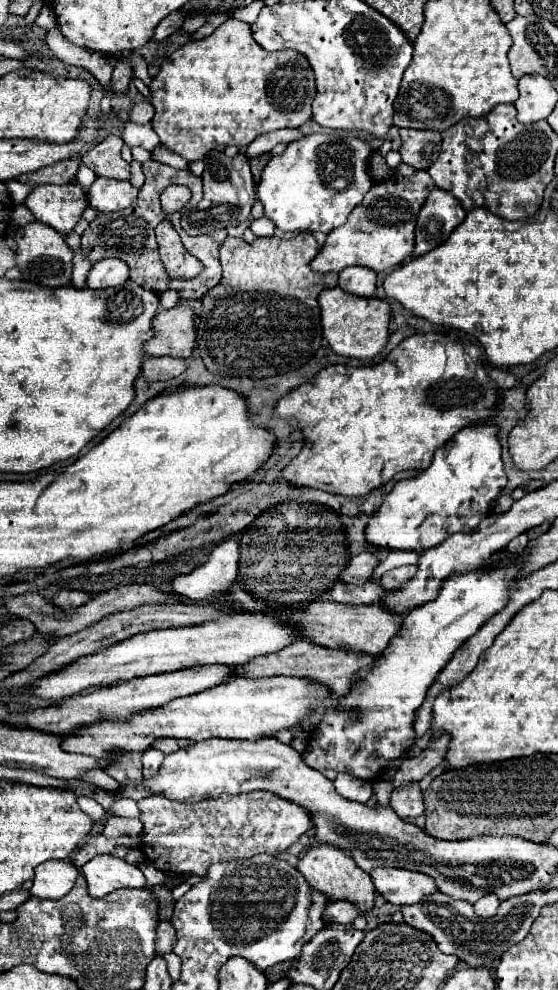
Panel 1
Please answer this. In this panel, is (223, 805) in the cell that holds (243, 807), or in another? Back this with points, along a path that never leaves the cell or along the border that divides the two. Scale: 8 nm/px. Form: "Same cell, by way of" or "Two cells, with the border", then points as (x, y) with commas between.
Same cell, by way of (233, 802)

